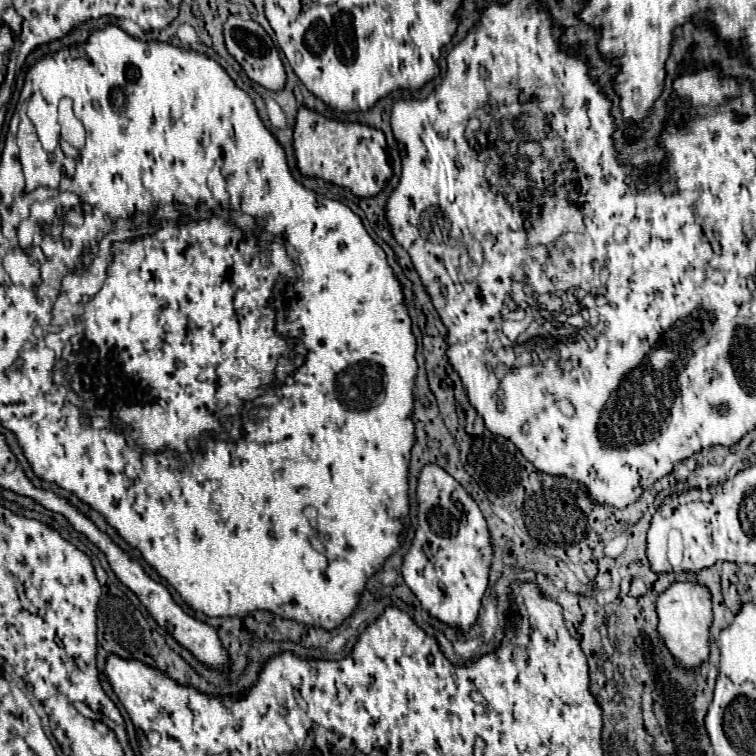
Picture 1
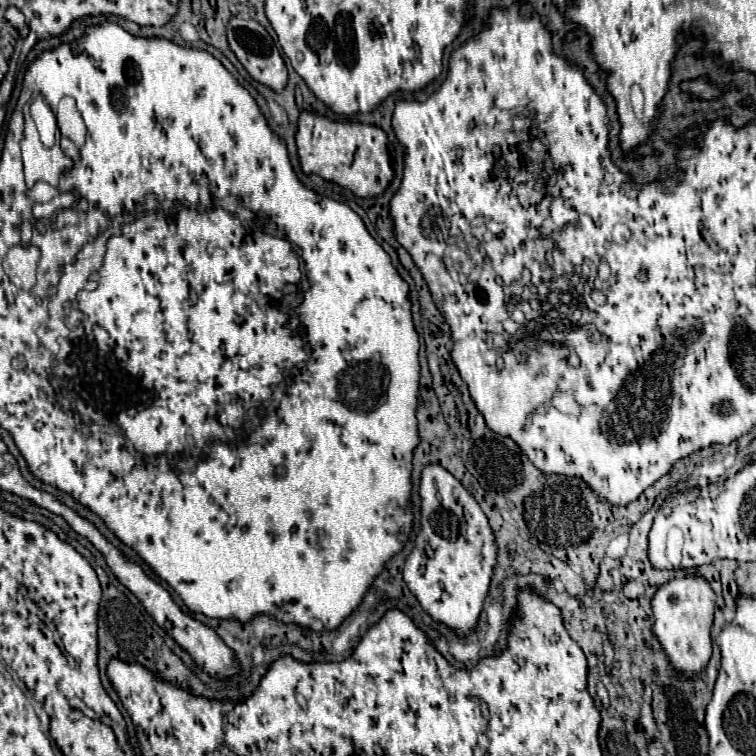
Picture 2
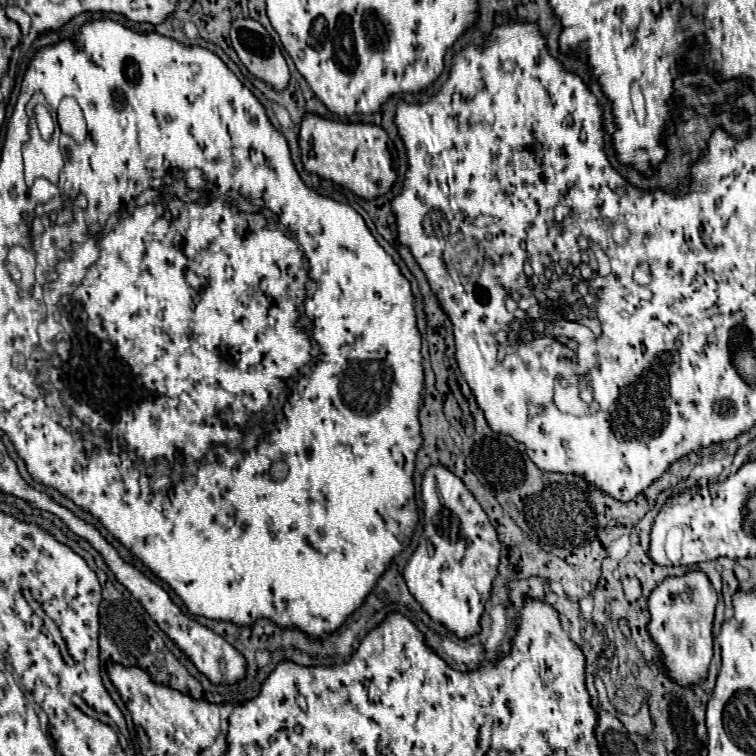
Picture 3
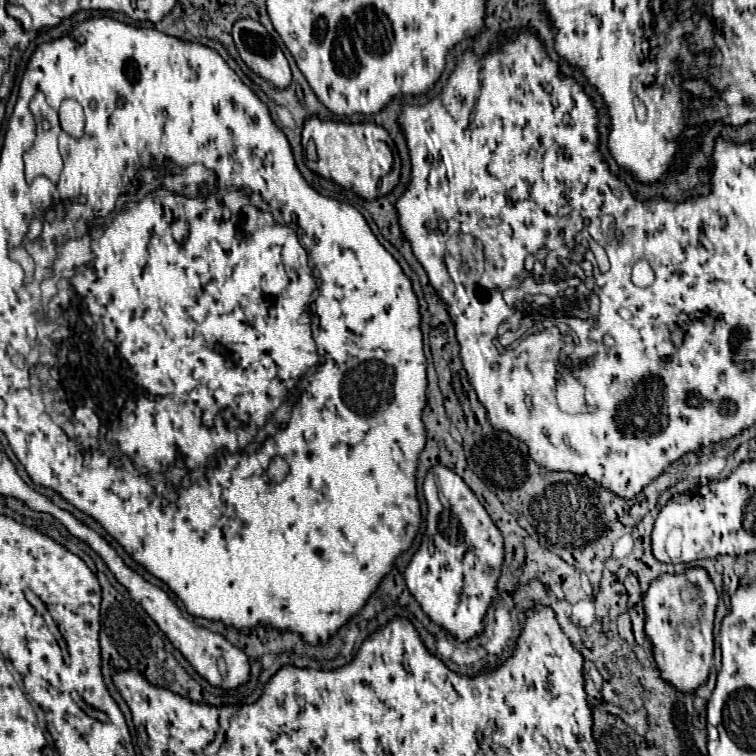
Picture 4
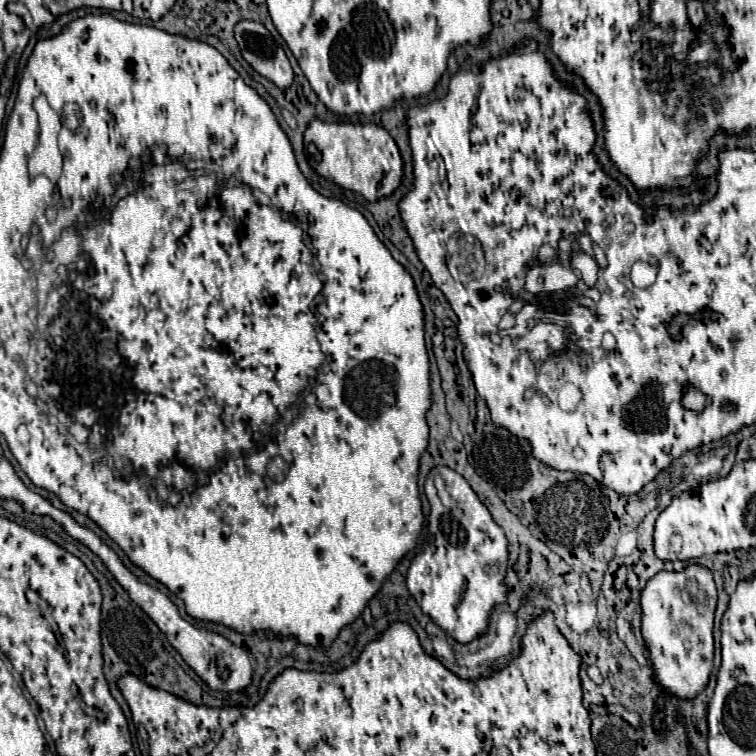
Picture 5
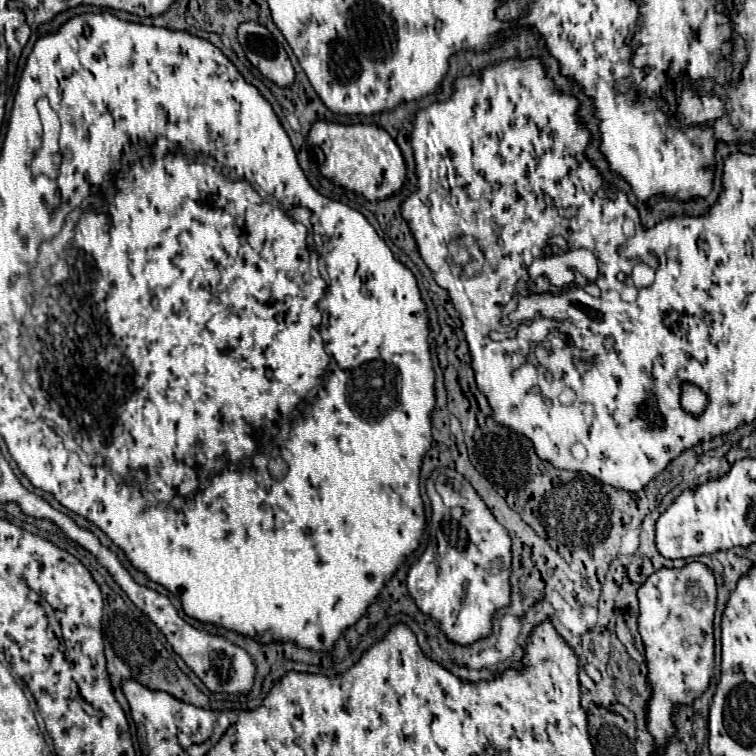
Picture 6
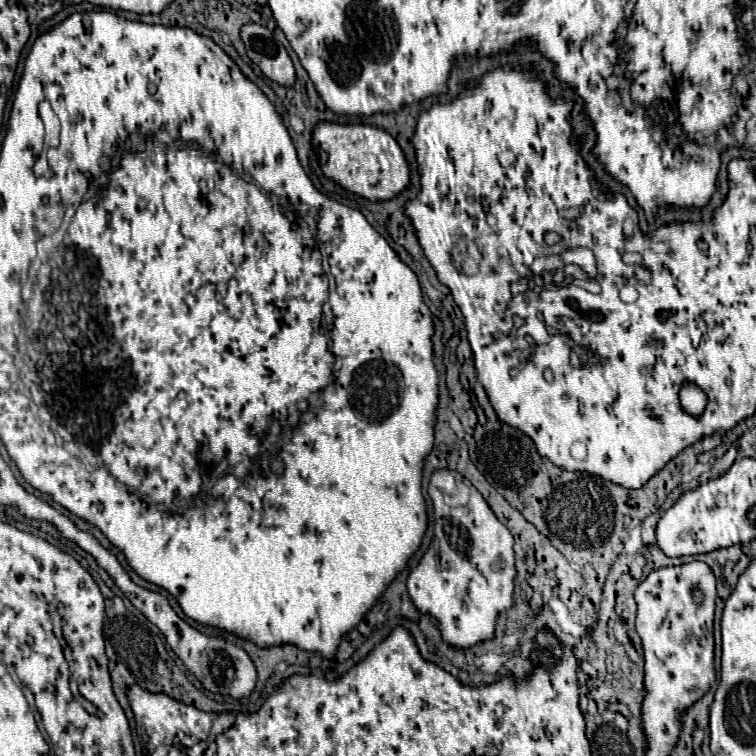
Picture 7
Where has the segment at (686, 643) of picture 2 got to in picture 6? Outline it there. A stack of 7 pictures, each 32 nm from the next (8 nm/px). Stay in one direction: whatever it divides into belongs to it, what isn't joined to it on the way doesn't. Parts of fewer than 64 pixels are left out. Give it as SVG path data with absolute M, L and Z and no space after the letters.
M692 562L680 570L658 570L638 590L638 600L656 600L656 622L638 622L646 650L648 682L652 686L648 730L656 744L666 744L676 728L670 724L674 704L692 704L714 675L714 574Z

